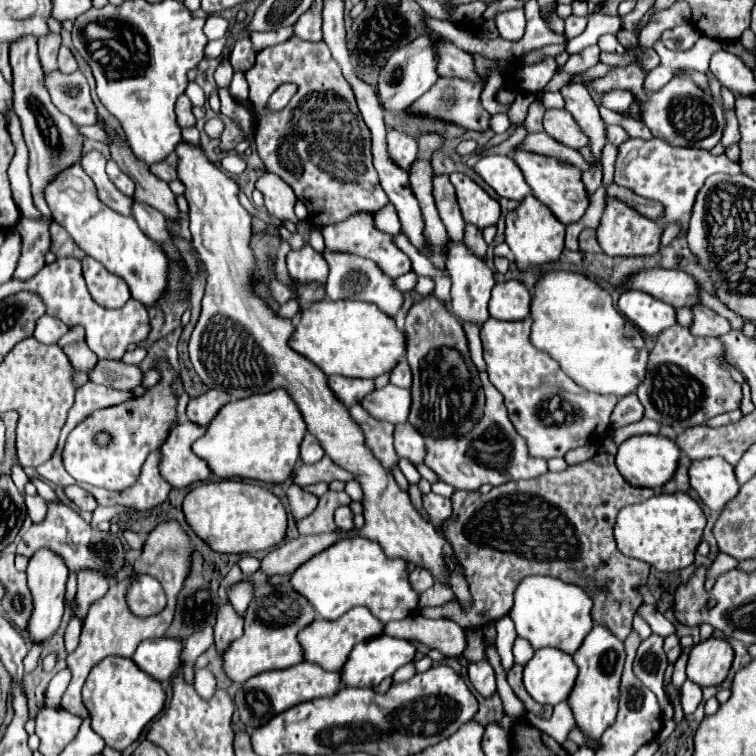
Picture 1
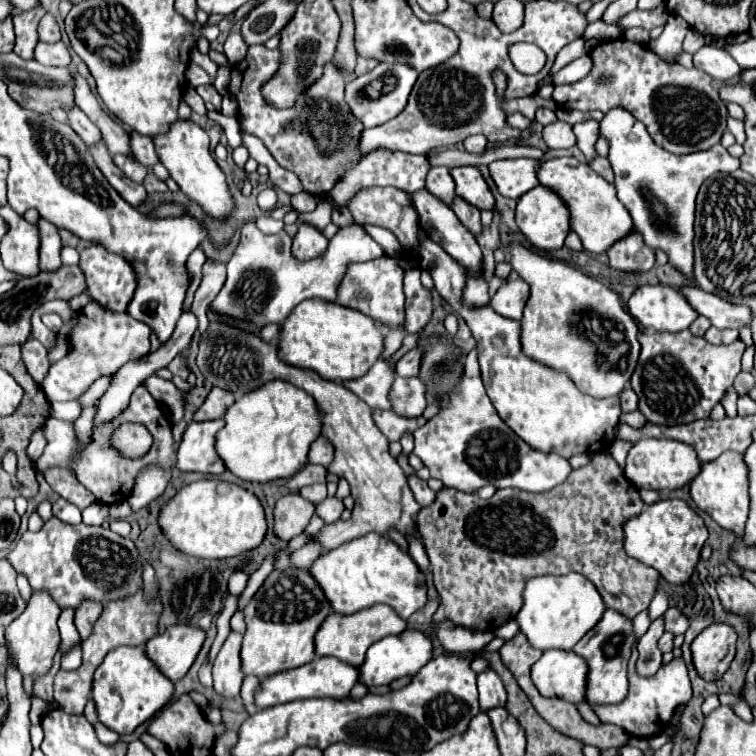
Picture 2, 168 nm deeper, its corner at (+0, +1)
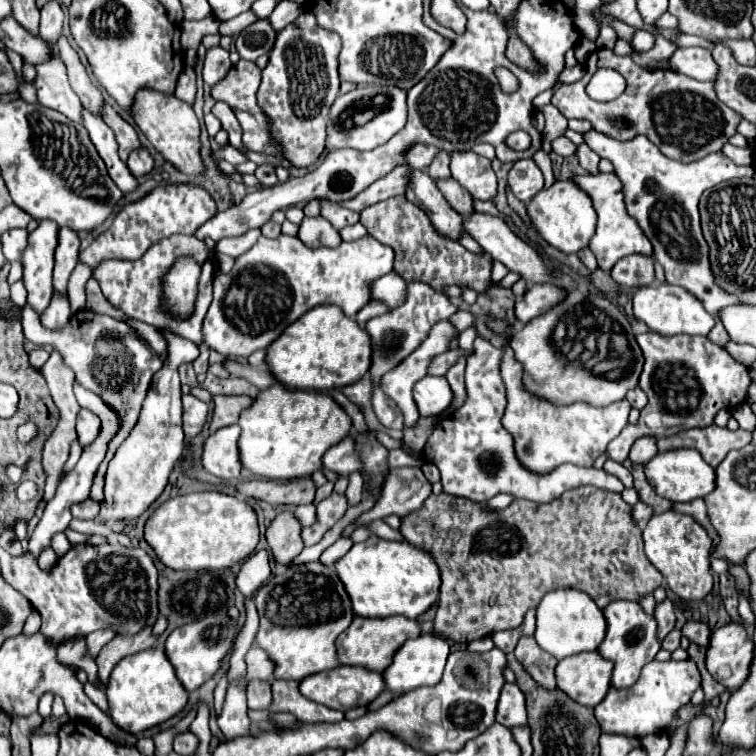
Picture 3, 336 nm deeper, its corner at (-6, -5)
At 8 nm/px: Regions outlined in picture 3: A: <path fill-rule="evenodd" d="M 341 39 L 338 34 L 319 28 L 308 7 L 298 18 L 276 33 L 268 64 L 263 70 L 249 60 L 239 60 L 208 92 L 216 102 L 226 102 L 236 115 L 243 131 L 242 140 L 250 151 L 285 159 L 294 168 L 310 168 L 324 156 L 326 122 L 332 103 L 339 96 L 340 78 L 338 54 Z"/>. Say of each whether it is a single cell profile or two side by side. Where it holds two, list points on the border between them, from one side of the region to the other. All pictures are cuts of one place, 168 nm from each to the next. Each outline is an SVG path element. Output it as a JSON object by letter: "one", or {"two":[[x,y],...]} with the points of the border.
{"A":{"two":[[262,70],[260,82],[255,93],[256,103],[267,118],[270,141],[283,158]]}}

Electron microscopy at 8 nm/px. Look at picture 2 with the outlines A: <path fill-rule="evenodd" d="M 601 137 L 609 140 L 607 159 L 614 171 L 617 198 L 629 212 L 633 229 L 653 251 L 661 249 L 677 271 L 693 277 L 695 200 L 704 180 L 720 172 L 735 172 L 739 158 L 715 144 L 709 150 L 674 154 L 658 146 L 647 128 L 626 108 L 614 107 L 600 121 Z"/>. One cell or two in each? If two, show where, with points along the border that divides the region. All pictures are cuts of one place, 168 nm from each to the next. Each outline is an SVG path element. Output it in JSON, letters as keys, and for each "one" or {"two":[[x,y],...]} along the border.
{"A":"one"}

